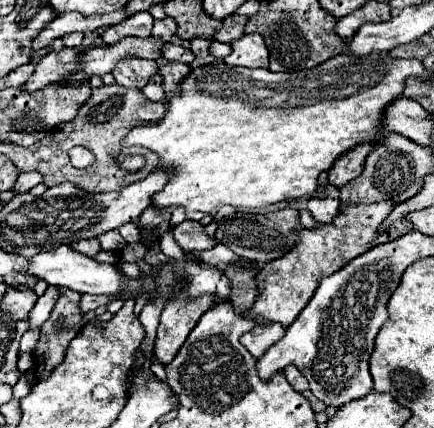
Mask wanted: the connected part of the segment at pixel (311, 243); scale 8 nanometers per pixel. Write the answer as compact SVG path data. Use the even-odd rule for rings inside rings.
M380 201L368 205L342 203L340 213L332 219L332 223L316 223L314 229L298 229L296 235L300 241L296 243L296 247L284 253L280 259L266 263L256 275L258 297L256 303L252 305L252 313L260 315L270 323L278 321L284 323L284 327L288 327L314 295L320 277L326 277L342 269L350 259L362 255L370 247L392 241L412 229L412 223L402 219L396 221L392 227L388 227L384 233L380 233L380 225L392 213L392 209L394 209L392 201Z

